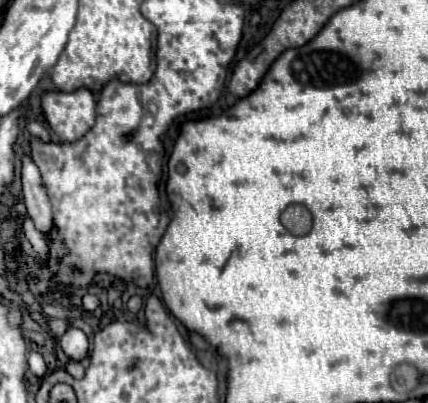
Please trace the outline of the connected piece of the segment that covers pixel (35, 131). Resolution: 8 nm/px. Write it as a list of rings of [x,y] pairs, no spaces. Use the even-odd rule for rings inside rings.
[[[32,118],[32,120],[28,120],[28,124],[26,124],[26,130],[32,134],[32,136],[40,136],[42,140],[50,140],[50,134],[48,134],[48,130],[36,120],[36,118]]]

